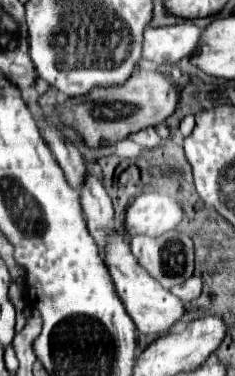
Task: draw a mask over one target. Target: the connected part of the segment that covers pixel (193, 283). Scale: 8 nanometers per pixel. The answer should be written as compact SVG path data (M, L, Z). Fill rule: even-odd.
M192 275L186 283L182 283L182 285L178 285L178 287L172 287L170 291L172 291L174 295L178 295L184 303L190 303L190 301L194 301L196 297L200 297L200 293L202 293L202 279L196 277L196 275Z

